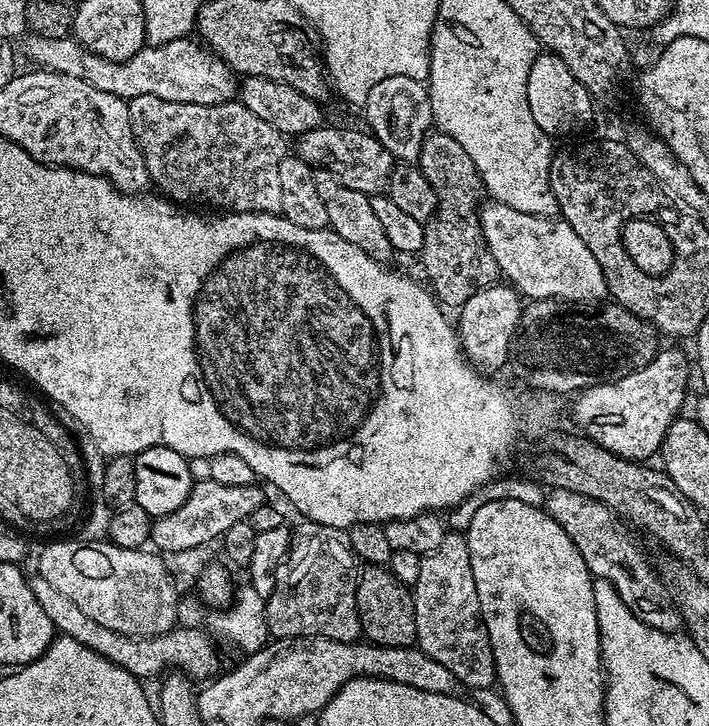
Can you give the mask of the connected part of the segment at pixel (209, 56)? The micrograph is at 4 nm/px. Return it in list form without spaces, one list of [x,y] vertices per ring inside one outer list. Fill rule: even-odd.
[[[25,35],[24,52],[40,70],[82,78],[106,94],[120,96],[126,102],[142,94],[166,98],[166,102],[190,102],[198,106],[214,106],[235,101],[238,96],[238,76],[222,57],[192,38],[175,40],[166,44],[146,46],[126,62],[103,60],[98,54],[88,52],[75,38],[42,38]]]

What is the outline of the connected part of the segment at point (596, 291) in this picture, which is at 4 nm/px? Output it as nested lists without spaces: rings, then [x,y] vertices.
[[[488,202],[481,207],[480,225],[499,275],[521,297],[529,301],[558,300],[572,305],[592,304],[608,296],[602,266],[598,266],[586,242],[570,230],[563,218],[522,214],[518,210],[510,210],[510,206],[505,204]]]

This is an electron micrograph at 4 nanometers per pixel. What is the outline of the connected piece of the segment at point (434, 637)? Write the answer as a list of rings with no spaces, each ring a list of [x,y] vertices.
[[[456,532],[445,535],[442,546],[422,559],[418,582],[411,589],[416,611],[415,647],[434,662],[446,666],[454,674],[457,685],[465,689],[491,688],[496,684],[496,663],[484,619],[480,617],[478,590],[474,586],[474,570],[470,570],[467,539]]]

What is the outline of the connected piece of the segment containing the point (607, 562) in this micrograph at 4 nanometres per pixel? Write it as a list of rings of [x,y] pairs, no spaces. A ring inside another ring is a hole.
[[[553,488],[547,494],[548,515],[562,526],[562,530],[566,530],[566,534],[570,534],[570,542],[578,546],[578,554],[582,554],[582,562],[586,562],[593,577],[610,582],[610,586],[618,590],[618,598],[622,598],[628,609],[651,628],[679,633],[682,628],[680,613],[670,606],[670,592],[665,581],[656,577],[647,554],[640,549],[639,542],[631,536],[633,533],[616,513],[602,502],[574,490]]]

